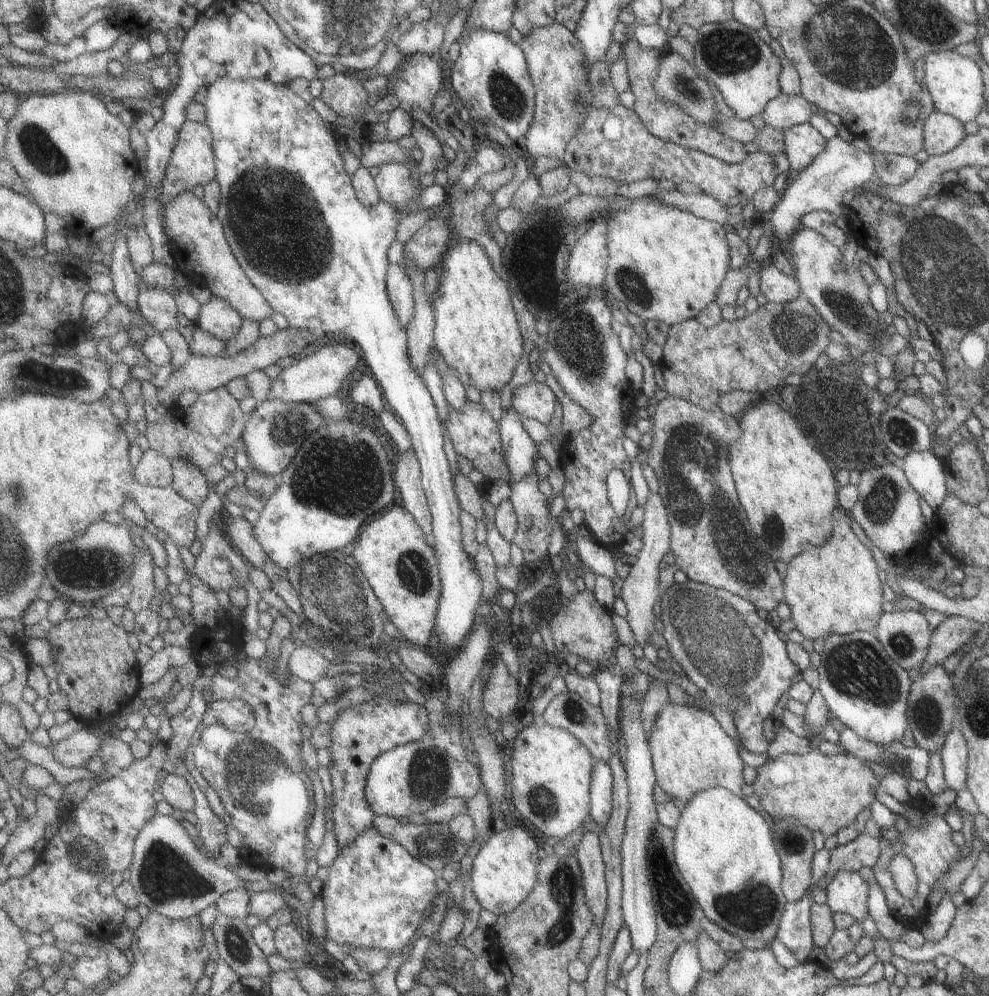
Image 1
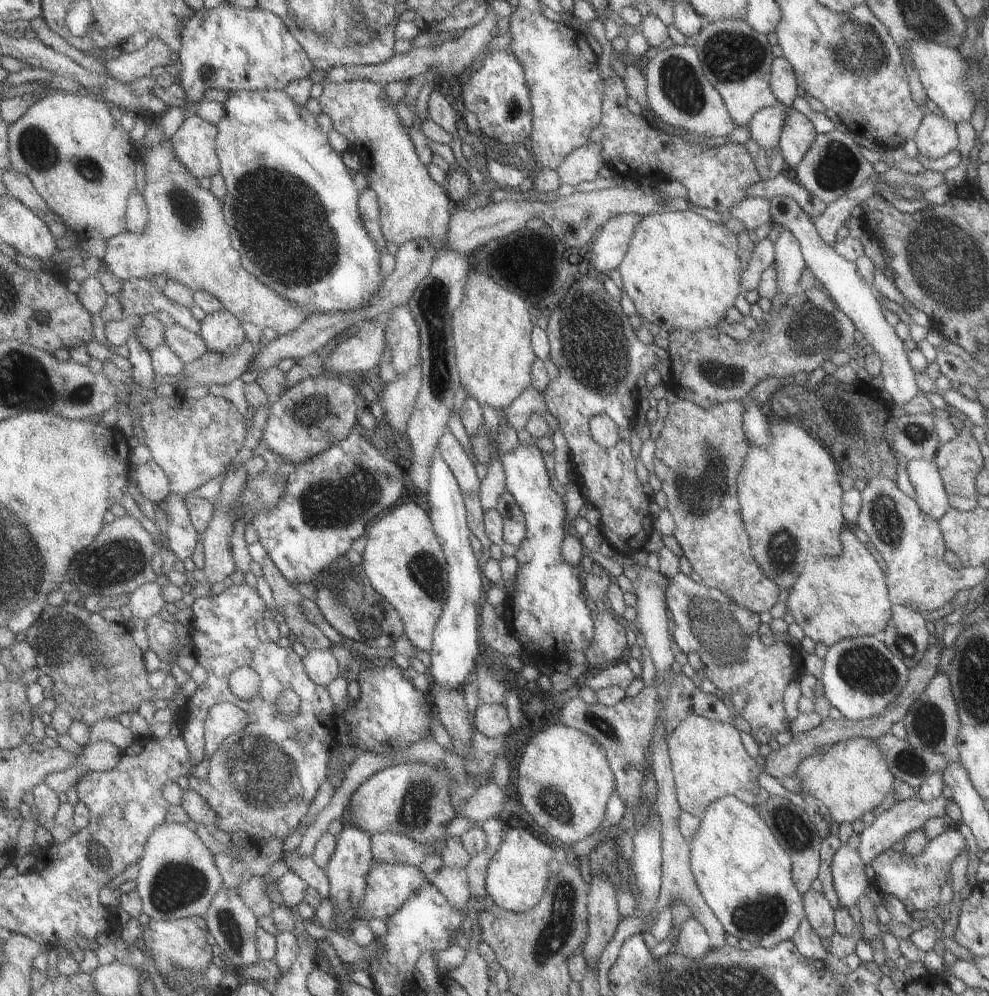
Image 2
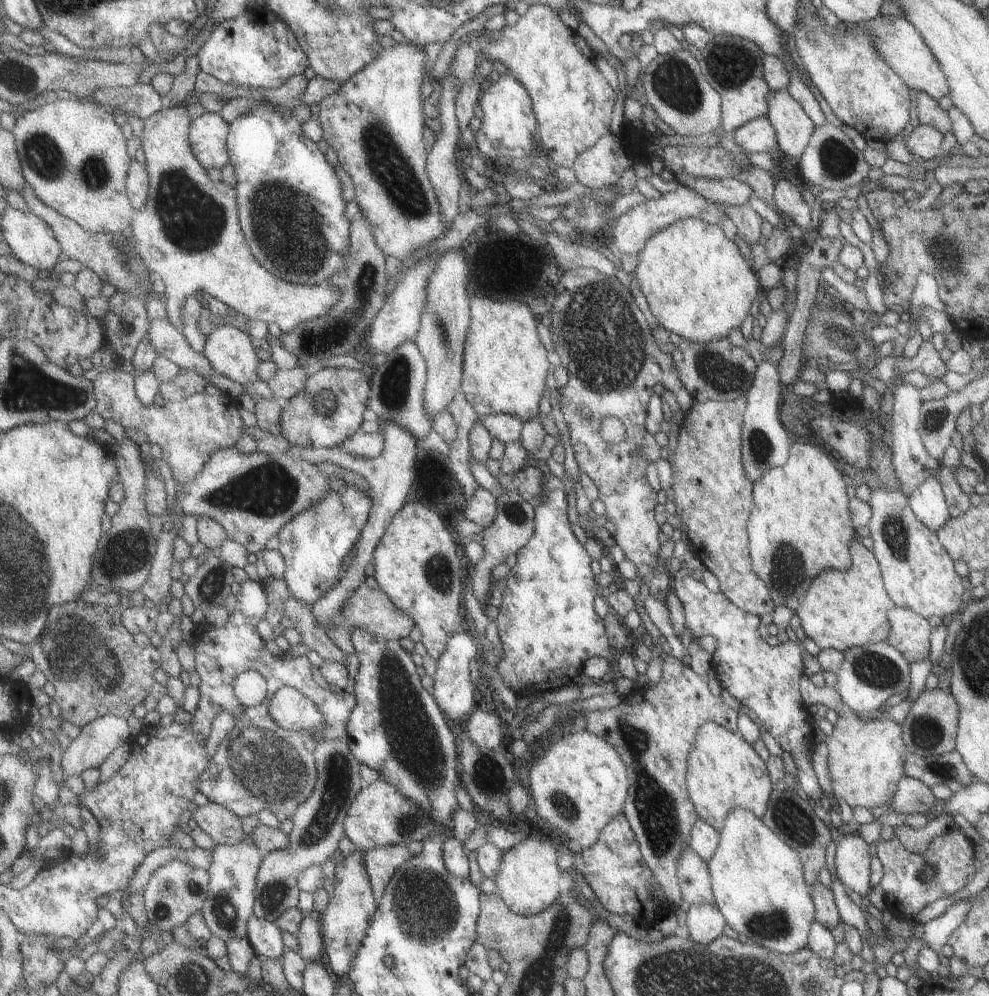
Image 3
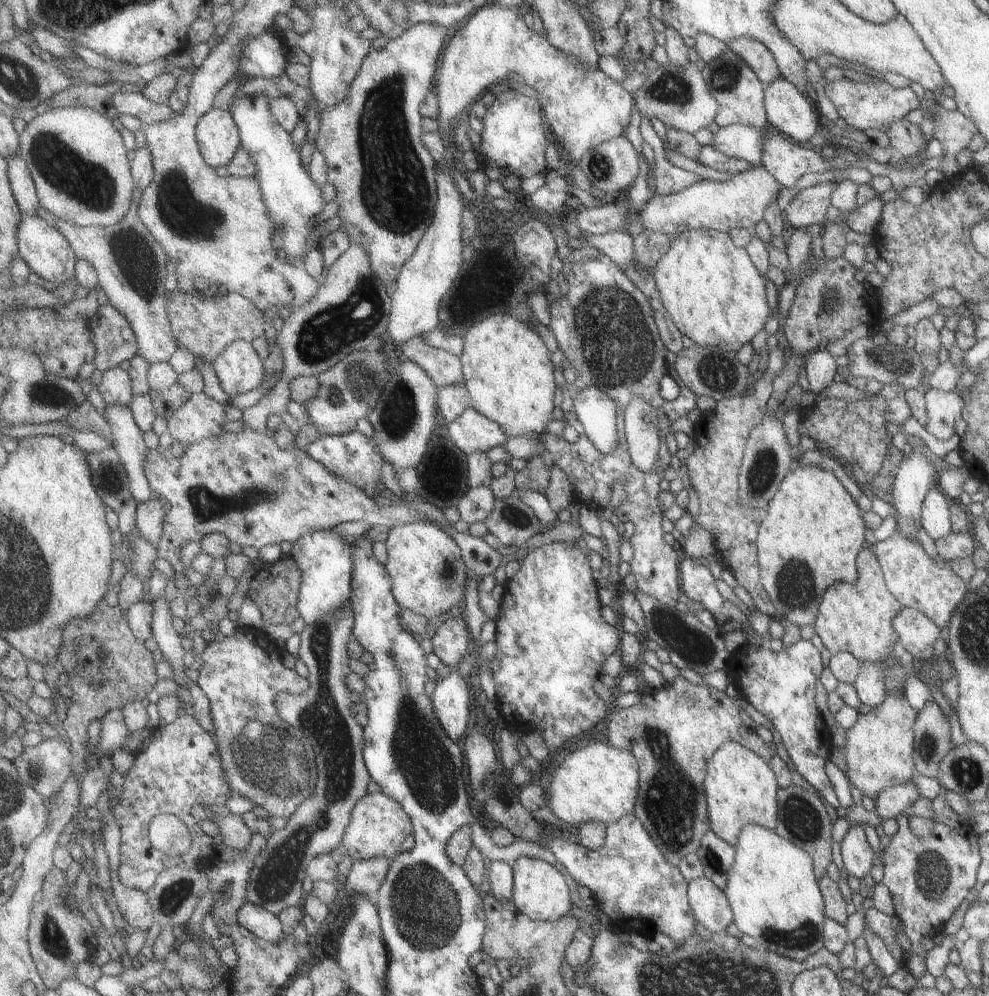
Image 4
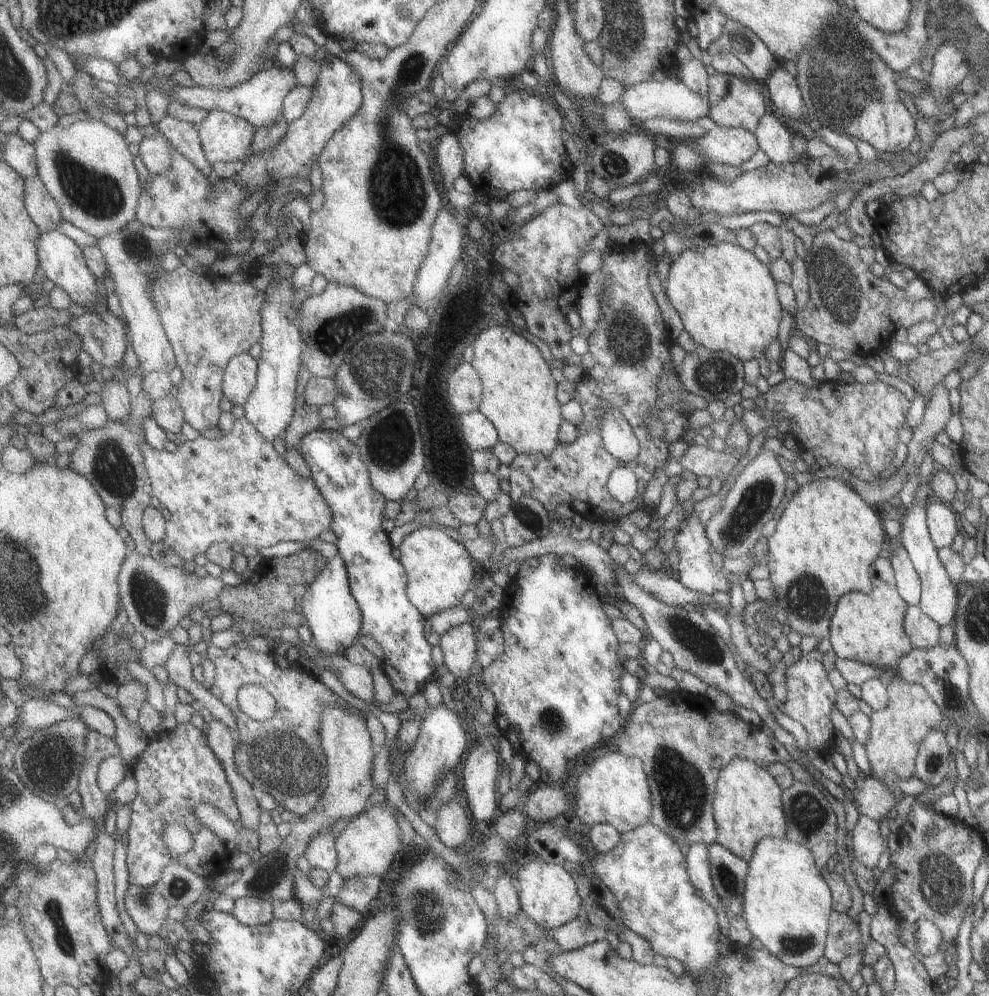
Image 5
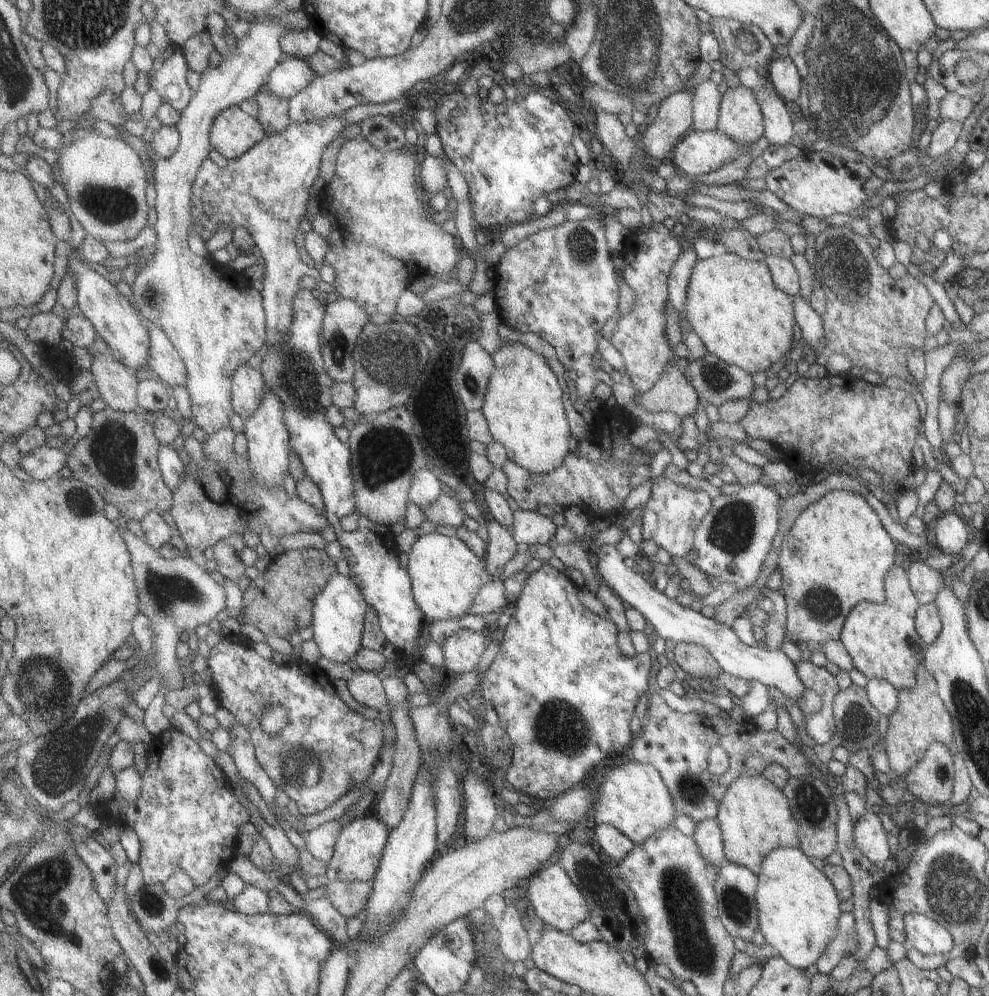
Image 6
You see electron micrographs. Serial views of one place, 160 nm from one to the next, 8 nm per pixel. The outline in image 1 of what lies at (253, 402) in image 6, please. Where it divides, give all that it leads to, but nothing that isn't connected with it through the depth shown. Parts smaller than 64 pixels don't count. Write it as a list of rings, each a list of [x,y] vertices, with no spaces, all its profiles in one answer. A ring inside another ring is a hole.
[[[213,293],[210,300],[202,305],[196,326],[217,338],[229,341],[241,331],[243,324],[244,318],[237,312],[237,308],[229,300]]]

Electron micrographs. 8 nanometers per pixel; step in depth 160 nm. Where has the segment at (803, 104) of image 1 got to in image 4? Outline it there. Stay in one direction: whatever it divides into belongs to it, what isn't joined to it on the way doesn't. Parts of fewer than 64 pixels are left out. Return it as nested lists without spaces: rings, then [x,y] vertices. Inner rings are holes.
[[[737,123],[720,127],[713,134],[713,148],[731,158],[745,159],[753,166],[760,164],[763,146],[763,130],[753,125]]]

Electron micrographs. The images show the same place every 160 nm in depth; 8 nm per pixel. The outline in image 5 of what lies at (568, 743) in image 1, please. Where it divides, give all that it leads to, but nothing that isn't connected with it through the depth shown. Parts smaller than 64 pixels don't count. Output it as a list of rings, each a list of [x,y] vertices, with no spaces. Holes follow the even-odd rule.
[[[607,747],[606,754],[596,758],[578,778],[577,796],[573,796],[571,809],[581,822],[590,826],[590,842],[599,853],[613,850],[620,843],[623,833],[650,822],[654,805],[652,785],[644,760],[641,758],[628,757],[615,748]]]

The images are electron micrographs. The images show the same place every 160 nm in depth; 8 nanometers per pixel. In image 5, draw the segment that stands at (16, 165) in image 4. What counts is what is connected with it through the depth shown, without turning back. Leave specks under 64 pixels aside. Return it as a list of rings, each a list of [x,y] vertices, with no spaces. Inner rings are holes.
[[[39,175],[27,177],[25,184],[25,204],[35,224],[43,233],[61,230],[59,224],[64,220],[62,210],[43,179]]]

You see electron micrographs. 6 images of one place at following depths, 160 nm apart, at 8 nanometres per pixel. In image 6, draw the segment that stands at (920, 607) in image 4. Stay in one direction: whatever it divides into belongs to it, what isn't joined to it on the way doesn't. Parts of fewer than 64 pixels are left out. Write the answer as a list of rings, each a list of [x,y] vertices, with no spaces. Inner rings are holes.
[[[906,560],[903,563],[909,588],[919,605],[931,603],[936,592],[948,581],[943,577],[943,571],[929,568],[926,562]]]

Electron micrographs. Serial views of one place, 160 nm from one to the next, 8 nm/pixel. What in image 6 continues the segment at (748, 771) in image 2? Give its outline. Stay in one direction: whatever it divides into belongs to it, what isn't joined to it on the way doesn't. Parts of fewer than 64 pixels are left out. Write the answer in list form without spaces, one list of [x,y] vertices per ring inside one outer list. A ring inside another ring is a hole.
[[[763,775],[740,776],[729,785],[722,800],[719,819],[724,834],[727,862],[740,864],[753,872],[760,871],[764,856],[777,847],[797,847],[799,825],[788,805],[788,799]]]

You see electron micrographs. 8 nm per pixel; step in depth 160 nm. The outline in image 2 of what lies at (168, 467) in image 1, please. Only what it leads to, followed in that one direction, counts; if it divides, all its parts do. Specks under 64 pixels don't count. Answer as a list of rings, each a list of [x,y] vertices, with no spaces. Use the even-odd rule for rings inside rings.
[[[154,459],[135,468],[134,476],[141,494],[153,505],[163,503],[172,492],[167,473]]]

